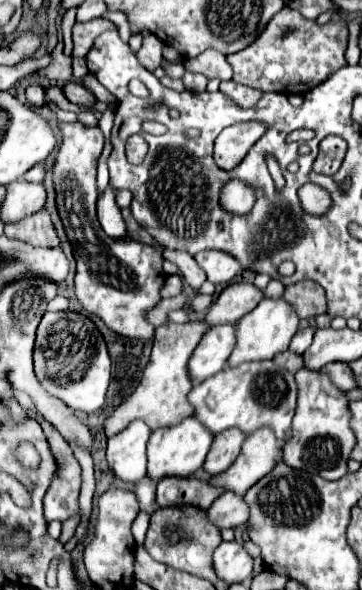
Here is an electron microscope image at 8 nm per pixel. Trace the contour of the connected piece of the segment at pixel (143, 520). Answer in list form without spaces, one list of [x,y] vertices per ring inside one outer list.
[[[138,514],[138,518],[132,524],[132,534],[134,534],[138,546],[144,542],[144,536],[146,536],[146,530],[148,530],[148,520],[150,520],[148,514]]]

